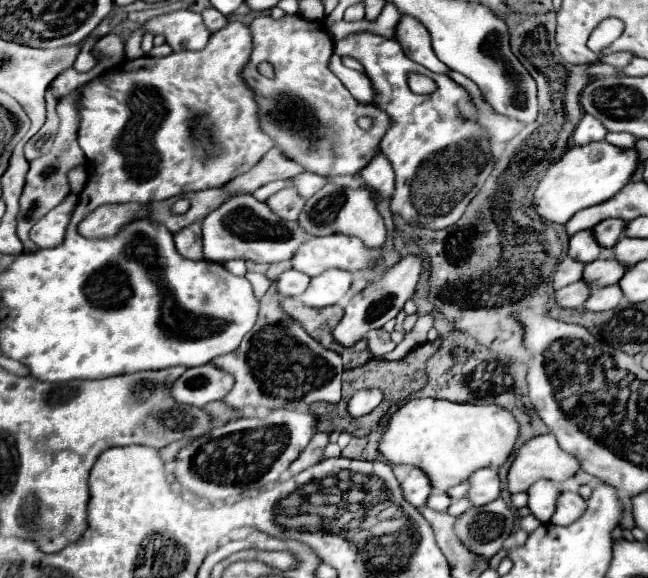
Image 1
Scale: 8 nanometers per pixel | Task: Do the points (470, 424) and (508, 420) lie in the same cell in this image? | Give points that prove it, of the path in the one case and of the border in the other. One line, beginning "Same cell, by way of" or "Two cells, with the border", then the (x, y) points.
Same cell, by way of (489, 423)

